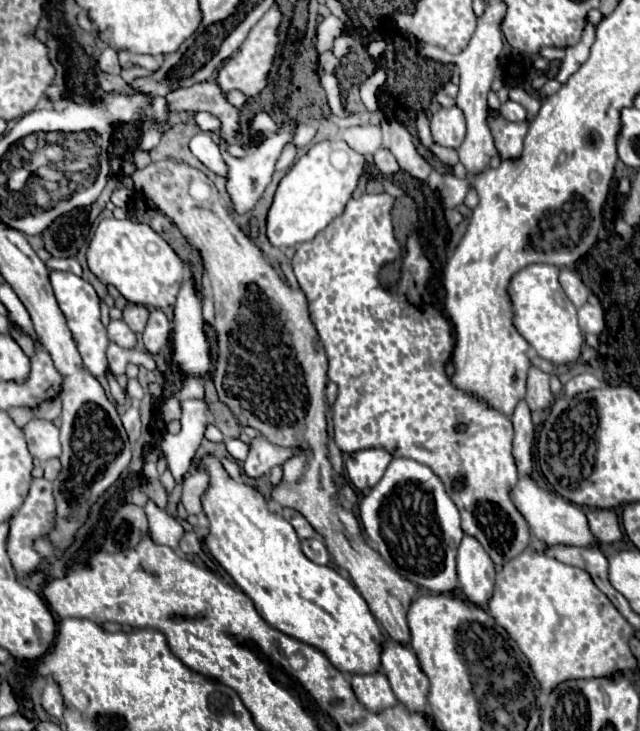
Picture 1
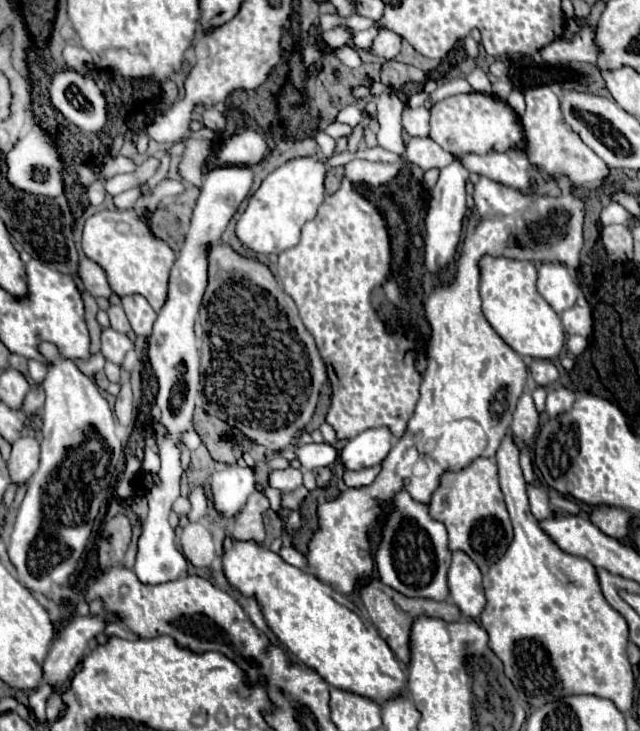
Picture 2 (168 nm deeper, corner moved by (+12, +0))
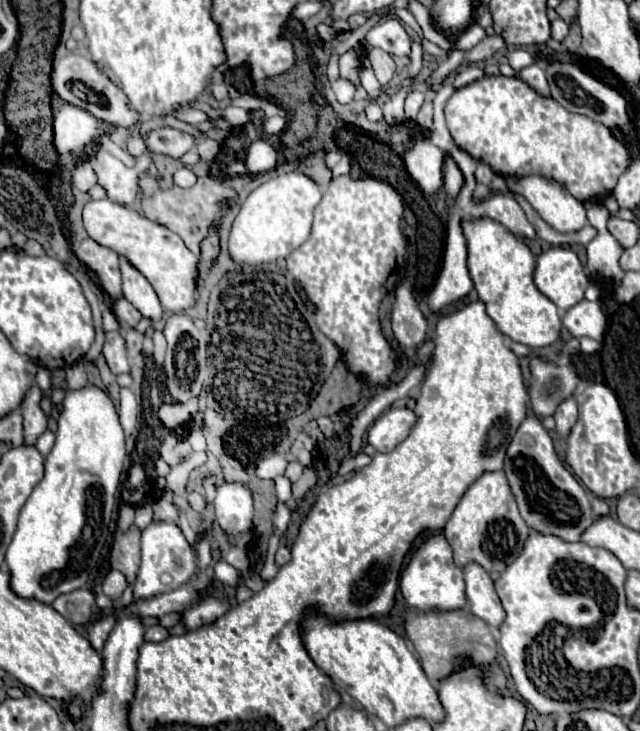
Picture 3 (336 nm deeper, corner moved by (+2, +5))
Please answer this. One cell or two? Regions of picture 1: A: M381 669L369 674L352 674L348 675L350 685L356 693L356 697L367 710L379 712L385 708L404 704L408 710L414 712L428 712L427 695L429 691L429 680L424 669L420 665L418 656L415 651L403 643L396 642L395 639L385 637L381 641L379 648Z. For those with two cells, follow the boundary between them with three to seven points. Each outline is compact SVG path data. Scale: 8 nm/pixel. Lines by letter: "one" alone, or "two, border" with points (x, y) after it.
A: two, border (381, 668), (389, 685), (398, 702)

